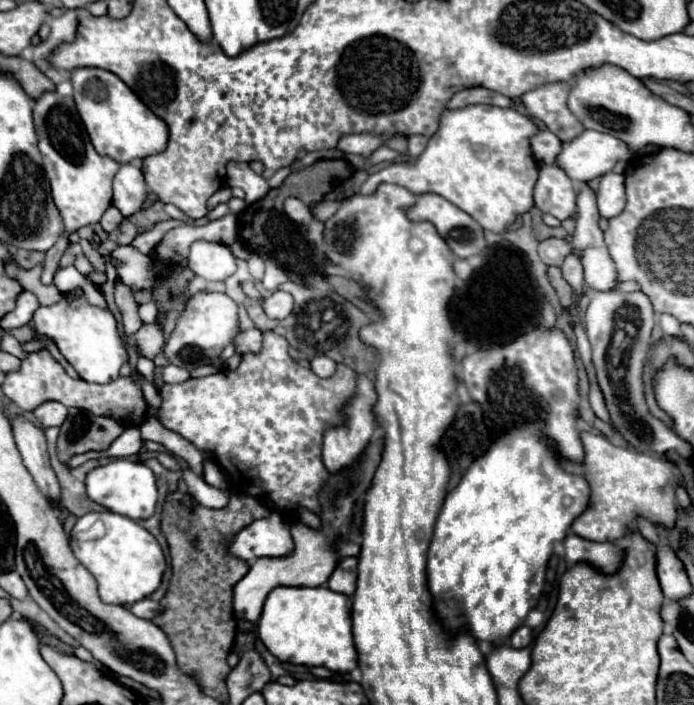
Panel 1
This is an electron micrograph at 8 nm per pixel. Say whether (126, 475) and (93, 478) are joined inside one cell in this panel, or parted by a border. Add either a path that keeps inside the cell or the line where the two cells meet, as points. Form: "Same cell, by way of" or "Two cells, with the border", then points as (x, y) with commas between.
Same cell, by way of (98, 483)

